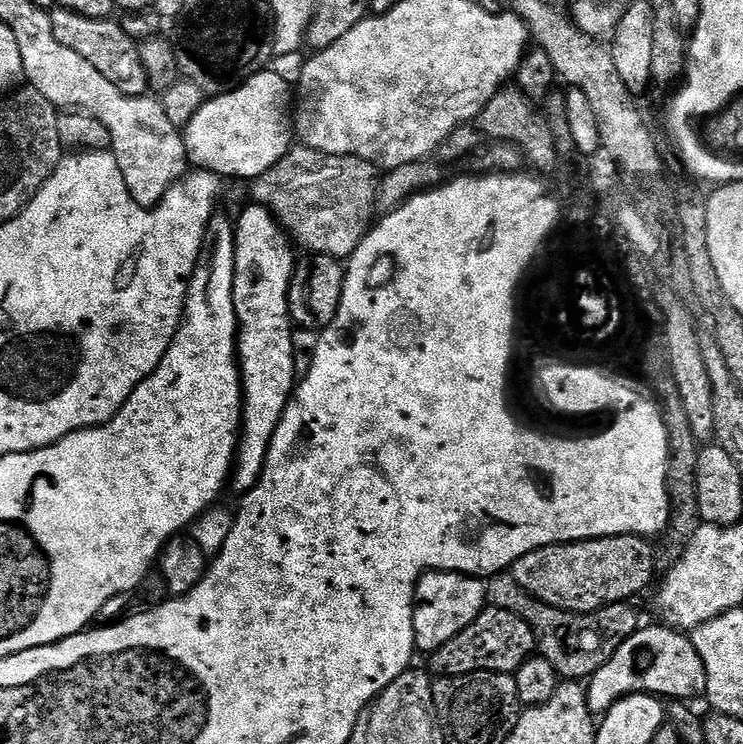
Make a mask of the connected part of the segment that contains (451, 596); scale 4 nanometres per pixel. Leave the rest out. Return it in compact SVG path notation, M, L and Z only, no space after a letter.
M425 572L416 584L414 638L417 649L431 654L446 646L454 634L462 634L462 630L466 630L466 626L470 626L486 607L484 586L485 581L481 577L469 576L467 572Z

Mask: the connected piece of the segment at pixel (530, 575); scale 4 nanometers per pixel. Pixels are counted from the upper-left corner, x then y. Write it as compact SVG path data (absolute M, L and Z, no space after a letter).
M603 536L569 544L551 544L522 554L522 558L512 563L510 571L522 590L544 604L587 614L611 604L631 601L631 596L653 587L657 579L656 556L648 544L651 543L643 536Z

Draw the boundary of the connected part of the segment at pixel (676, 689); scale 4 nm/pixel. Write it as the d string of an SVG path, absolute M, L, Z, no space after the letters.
M641 626L636 633L608 659L587 681L588 709L594 714L609 712L627 696L647 694L657 698L672 696L676 702L692 702L695 696L704 696L706 672L696 647L683 631L667 626Z

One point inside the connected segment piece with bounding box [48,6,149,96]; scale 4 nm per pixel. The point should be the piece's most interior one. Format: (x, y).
(103, 43)

